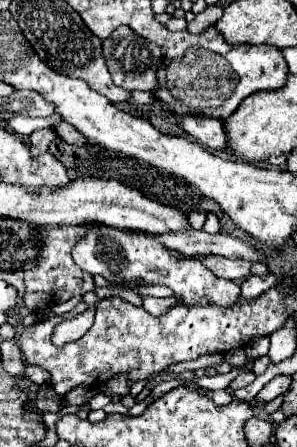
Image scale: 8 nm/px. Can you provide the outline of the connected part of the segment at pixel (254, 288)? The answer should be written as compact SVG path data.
M274 273L268 275L250 275L246 277L240 287L242 287L242 297L246 299L256 299L260 293L264 293L266 289L270 289L272 285L278 283L278 277Z

